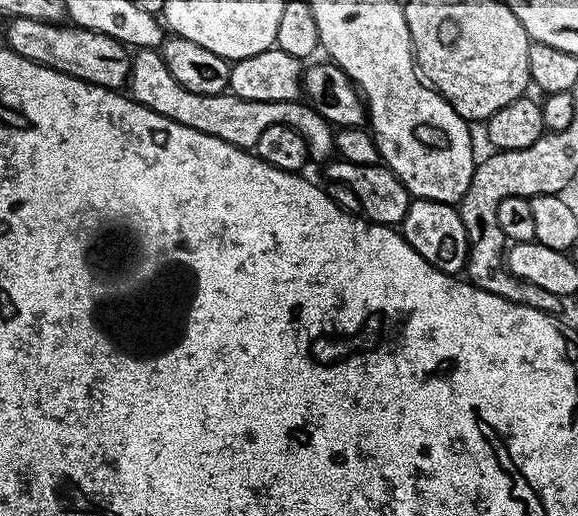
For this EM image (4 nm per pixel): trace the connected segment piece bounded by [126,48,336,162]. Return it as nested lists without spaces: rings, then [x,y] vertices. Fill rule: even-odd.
[[[154,48],[139,49],[132,56],[132,69],[128,75],[127,91],[133,100],[142,106],[178,122],[182,126],[190,126],[202,134],[210,134],[214,138],[222,138],[222,142],[230,142],[235,148],[255,149],[258,134],[266,130],[266,126],[288,124],[302,138],[306,138],[308,155],[313,161],[333,159],[336,151],[336,132],[334,126],[318,110],[314,110],[306,102],[291,100],[290,102],[246,102],[246,98],[238,98],[226,91],[222,94],[194,94],[194,90],[186,90],[170,74],[164,65],[164,58]]]

